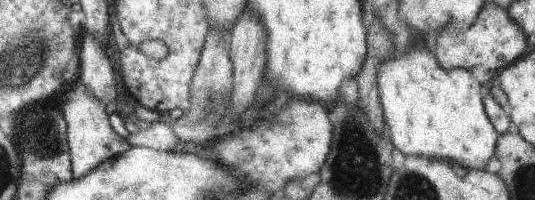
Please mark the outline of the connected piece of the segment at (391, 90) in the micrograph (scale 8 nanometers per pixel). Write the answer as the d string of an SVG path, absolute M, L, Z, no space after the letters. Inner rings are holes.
M411 44L402 53L394 49L394 56L378 66L377 84L392 143L404 156L428 156L450 160L465 168L485 169L488 159L495 153L494 123L490 123L490 116L484 113L486 105L482 105L480 85L474 81L471 70L443 68L428 48Z

